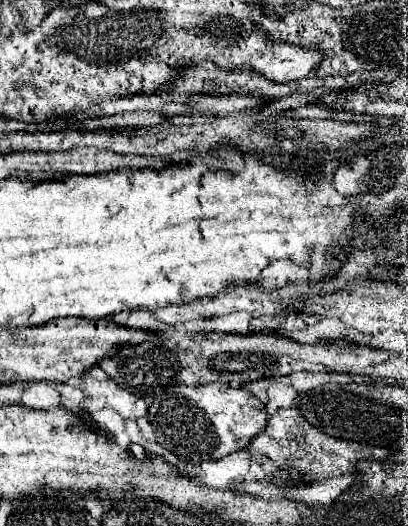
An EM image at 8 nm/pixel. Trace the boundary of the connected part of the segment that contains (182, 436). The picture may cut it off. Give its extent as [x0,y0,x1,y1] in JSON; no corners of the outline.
[149,384,267,464]

